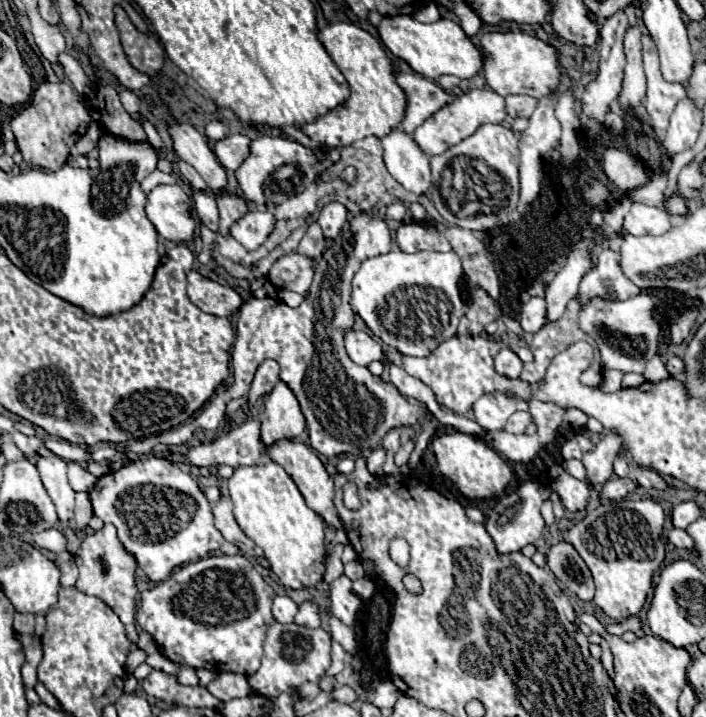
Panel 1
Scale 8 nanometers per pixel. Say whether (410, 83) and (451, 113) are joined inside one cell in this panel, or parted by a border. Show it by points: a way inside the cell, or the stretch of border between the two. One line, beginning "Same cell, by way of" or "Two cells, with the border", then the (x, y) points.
Two cells, with the border (412, 135), (416, 128), (421, 126), (432, 114), (435, 114), (442, 106), (449, 104), (454, 99), (454, 93)

